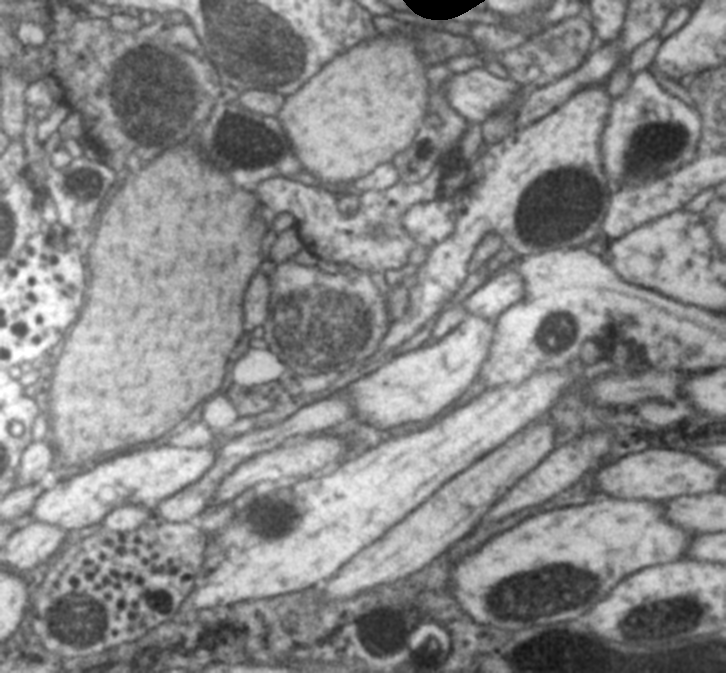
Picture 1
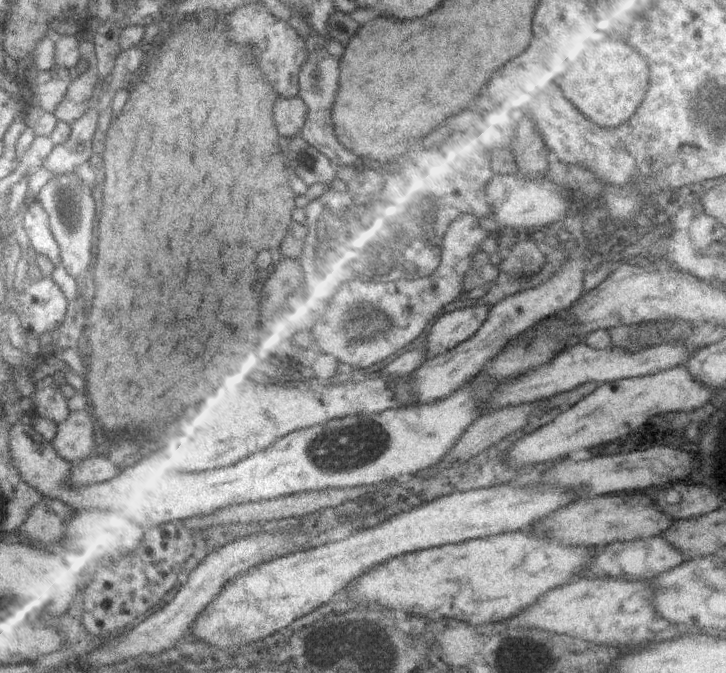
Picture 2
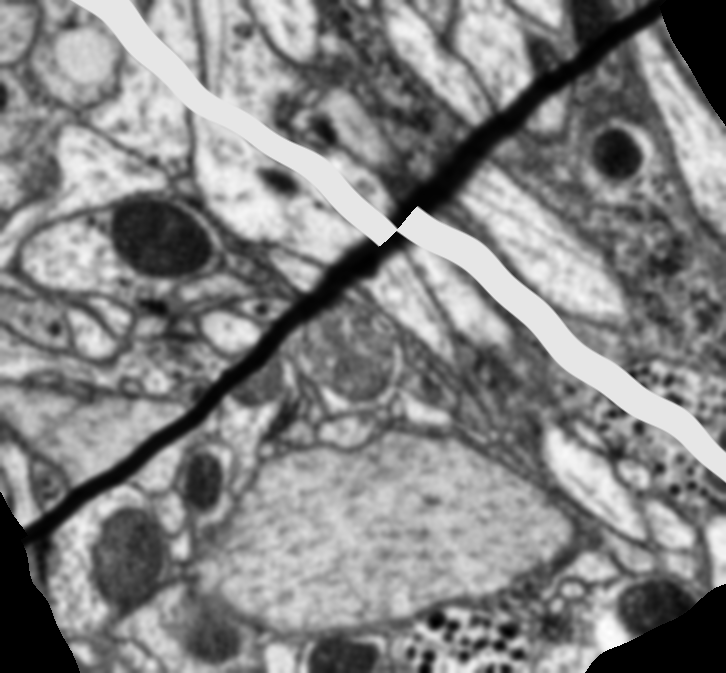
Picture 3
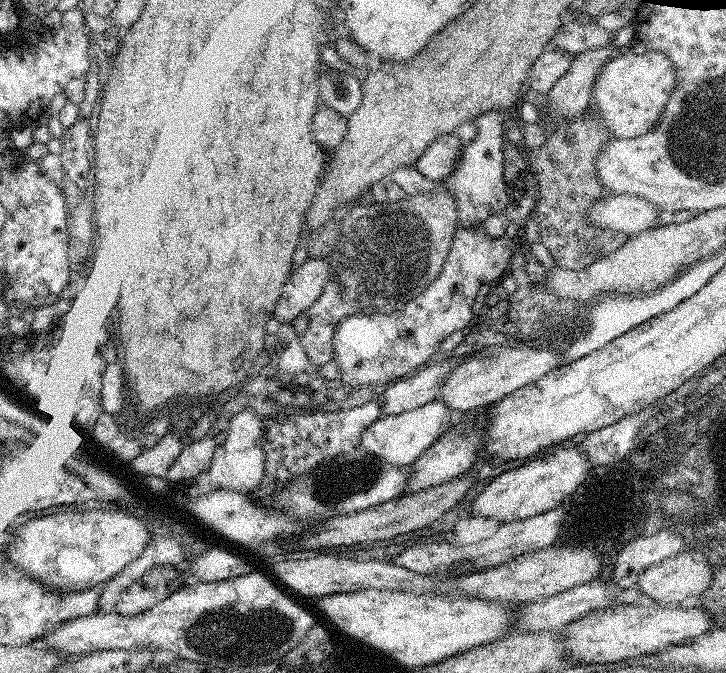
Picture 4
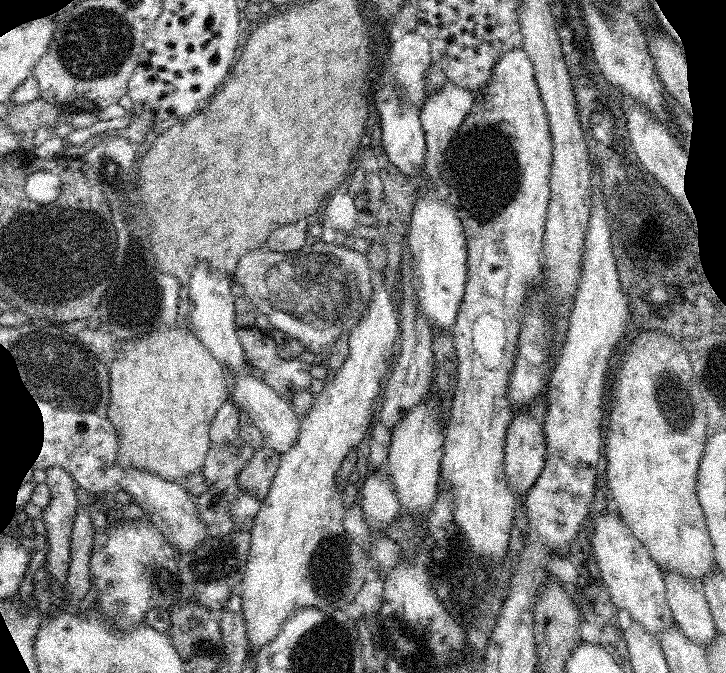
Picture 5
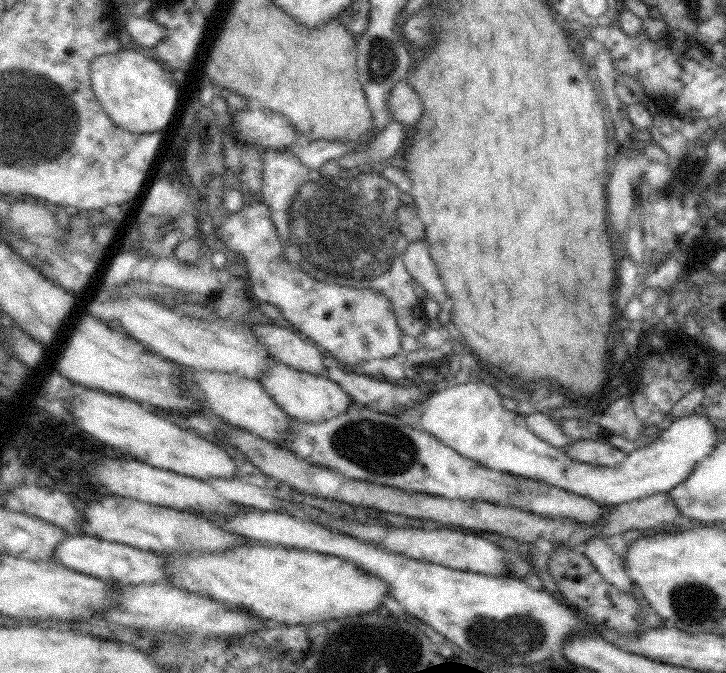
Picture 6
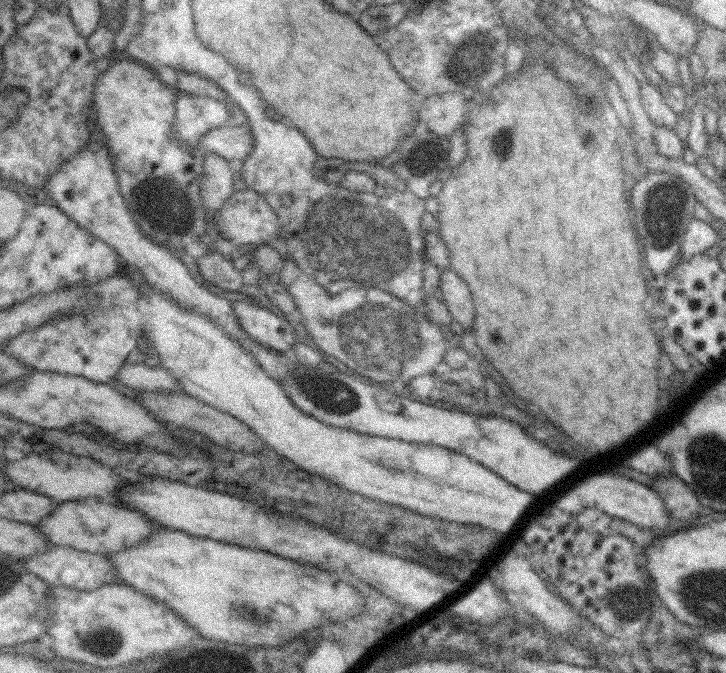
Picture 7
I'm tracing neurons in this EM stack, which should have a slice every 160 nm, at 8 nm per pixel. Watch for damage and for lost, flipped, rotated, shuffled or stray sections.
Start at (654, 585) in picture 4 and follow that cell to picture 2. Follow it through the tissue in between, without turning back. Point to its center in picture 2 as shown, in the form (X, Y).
(696, 538)

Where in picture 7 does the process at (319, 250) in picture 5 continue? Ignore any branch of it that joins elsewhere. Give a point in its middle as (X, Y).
(371, 331)

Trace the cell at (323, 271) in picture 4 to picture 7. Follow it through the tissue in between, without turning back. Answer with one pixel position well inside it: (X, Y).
(454, 291)

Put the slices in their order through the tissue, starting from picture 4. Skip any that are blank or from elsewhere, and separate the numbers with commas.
4, 6, 2, 7, 3, 1, 5

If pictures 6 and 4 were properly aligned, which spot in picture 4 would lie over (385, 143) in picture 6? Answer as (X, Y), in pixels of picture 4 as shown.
(333, 167)

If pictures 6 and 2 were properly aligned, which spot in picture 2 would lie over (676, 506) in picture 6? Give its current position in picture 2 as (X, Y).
(38, 516)

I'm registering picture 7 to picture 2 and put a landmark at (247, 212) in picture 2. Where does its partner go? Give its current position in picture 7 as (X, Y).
(478, 214)

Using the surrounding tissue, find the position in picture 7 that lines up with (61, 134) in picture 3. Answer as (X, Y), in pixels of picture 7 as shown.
(34, 171)

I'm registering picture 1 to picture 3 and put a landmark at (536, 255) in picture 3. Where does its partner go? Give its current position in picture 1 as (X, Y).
(323, 518)

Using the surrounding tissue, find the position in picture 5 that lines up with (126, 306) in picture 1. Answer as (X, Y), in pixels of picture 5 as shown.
(230, 138)

